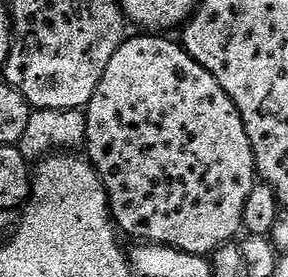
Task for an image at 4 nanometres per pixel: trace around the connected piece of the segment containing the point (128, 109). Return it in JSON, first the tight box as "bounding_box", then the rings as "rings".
{"bounding_box":[84,35,256,257],"rings":[[[142,35],[146,37],[127,36],[122,45],[112,55],[108,63],[108,71],[104,71],[104,79],[100,79],[100,87],[96,87],[96,95],[87,103],[84,110],[86,114],[86,138],[84,142],[85,156],[98,173],[99,179],[104,183],[106,194],[110,200],[110,216],[117,228],[126,233],[138,243],[151,245],[167,245],[176,247],[180,251],[188,251],[192,255],[205,257],[213,255],[222,245],[229,245],[235,240],[239,232],[243,232],[244,203],[248,203],[248,195],[252,195],[256,184],[256,170],[254,167],[254,152],[252,143],[248,139],[248,131],[244,131],[244,123],[240,119],[240,111],[228,99],[224,87],[216,83],[192,55],[182,48],[177,40],[169,41],[166,35]]]}

